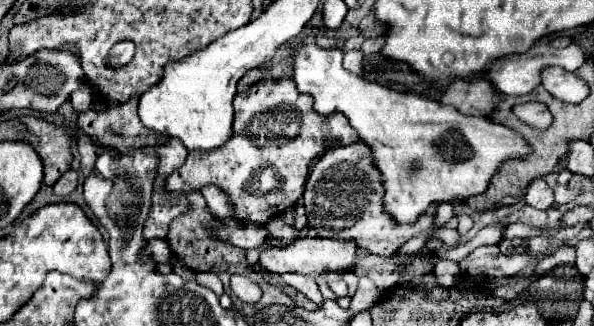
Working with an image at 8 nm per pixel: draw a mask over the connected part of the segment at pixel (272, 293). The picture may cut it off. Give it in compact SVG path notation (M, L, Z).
M191 191L191 193L187 193L187 199L189 199L189 213L181 215L181 219L173 219L173 223L169 227L169 235L167 235L167 241L169 241L169 247L171 247L171 253L175 255L175 259L179 259L185 267L189 267L193 271L213 271L213 273L217 273L221 277L223 285L225 285L227 295L233 295L233 291L229 289L229 277L233 273L241 273L241 275L247 275L249 279L253 279L261 287L261 291L263 291L263 297L259 299L261 307L267 307L267 305L273 305L273 303L293 307L295 303L289 295L285 295L279 287L273 287L273 285L265 283L261 273L255 273L255 269L247 263L245 249L235 247L231 243L225 243L225 241L219 241L217 237L211 237L213 235L211 225L201 219L201 217L213 217L209 213L209 207L207 207L203 195L199 191Z

